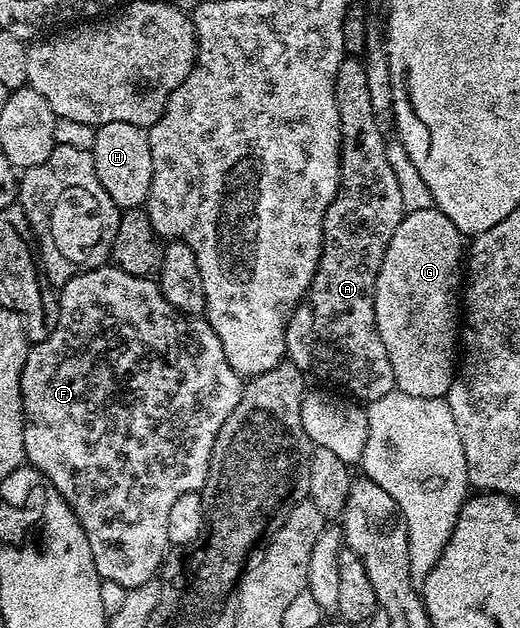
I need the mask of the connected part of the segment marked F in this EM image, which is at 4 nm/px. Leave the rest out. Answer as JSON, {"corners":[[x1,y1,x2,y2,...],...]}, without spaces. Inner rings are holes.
{"corners":[[102,266,95,270,81,272,65,284,60,285,61,297,57,300,55,319,44,340,36,341,30,347,25,365,21,371,21,409,25,415,23,430,23,446,25,458,30,468,37,468,63,494,63,498,71,506,75,518,83,526,87,534,87,542,91,542,91,554,95,558,95,570,102,580,119,582,124,588,138,588,150,583,160,573,161,565,170,551,167,538,167,514,171,511,171,502,183,494,200,492,205,487,207,470,211,462,211,454,215,446,215,438,227,422,231,410,239,406,243,378,227,362,227,354,223,354,223,342,219,342,219,334,204,318,190,318,177,312,167,298,163,298,161,289,153,278,127,274,116,266]]}

